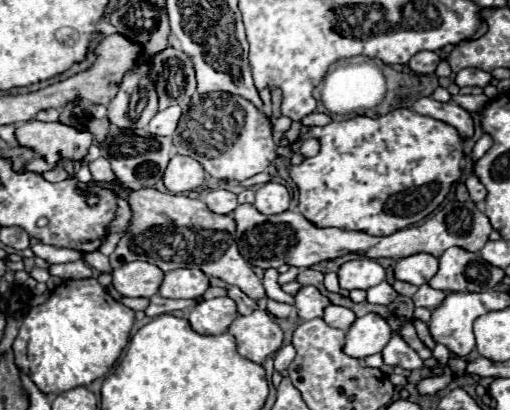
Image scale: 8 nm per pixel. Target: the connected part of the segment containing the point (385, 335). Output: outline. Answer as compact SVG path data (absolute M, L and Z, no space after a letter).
M369 313L361 319L357 319L347 329L347 339L343 345L343 353L355 359L365 359L369 355L381 353L383 347L391 339L391 327L385 319L381 319L375 313Z

